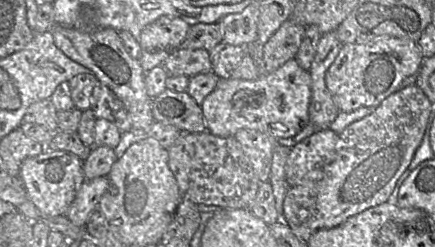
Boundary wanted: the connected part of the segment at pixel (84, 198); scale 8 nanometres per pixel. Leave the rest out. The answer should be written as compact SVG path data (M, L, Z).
M108 176L85 180L67 213L69 220L76 226L85 228L92 212L98 209L99 202L107 191L108 185Z

